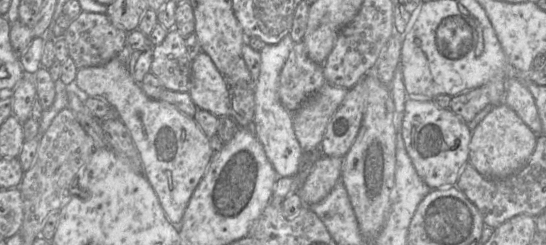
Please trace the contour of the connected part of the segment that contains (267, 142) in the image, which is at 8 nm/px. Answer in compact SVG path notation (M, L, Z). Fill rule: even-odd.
M288 35L274 45L265 44L260 51L261 67L258 80L254 83L255 111L252 130L261 143L265 154L279 177L296 177L303 168L306 154L296 138L292 115L282 105L279 98L279 77L281 70L289 57L294 42Z

